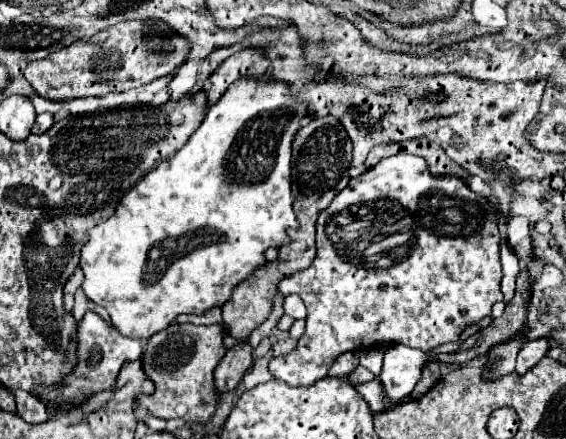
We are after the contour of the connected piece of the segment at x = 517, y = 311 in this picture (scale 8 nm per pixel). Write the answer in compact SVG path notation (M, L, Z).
M520 272L514 298L510 300L510 304L506 304L506 310L500 318L492 320L490 326L478 330L476 344L468 350L460 350L460 352L452 352L452 354L438 354L436 360L446 362L446 364L466 364L466 362L470 362L482 354L488 354L492 350L492 346L496 346L500 342L510 342L522 330L522 324L524 324L524 292L528 288L530 288L528 272Z

